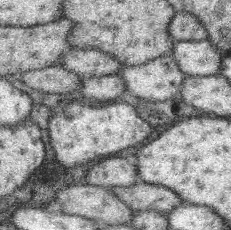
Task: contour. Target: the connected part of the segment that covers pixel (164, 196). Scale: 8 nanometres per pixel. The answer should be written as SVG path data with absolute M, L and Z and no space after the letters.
M140 180L133 187L115 188L113 191L135 212L157 211L168 214L186 203L176 191L150 181Z

